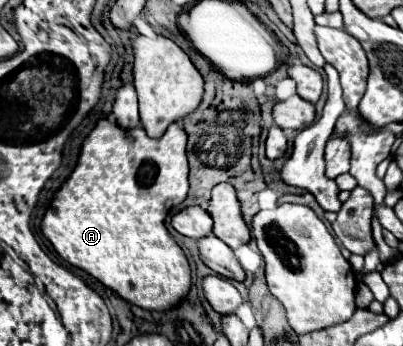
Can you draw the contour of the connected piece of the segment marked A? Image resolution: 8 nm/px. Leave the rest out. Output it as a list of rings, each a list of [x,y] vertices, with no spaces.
[[[101,119],[83,141],[75,171],[51,201],[55,213],[47,213],[41,223],[45,237],[67,263],[87,271],[127,303],[147,311],[173,309],[191,289],[189,261],[165,227],[169,211],[183,203],[189,193],[185,145],[187,135],[177,123],[173,123],[161,139],[151,139],[141,127],[125,131],[109,119]]]

